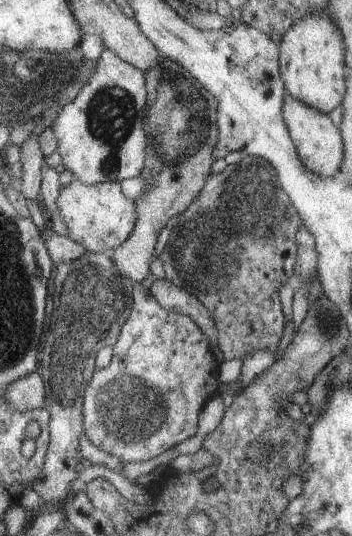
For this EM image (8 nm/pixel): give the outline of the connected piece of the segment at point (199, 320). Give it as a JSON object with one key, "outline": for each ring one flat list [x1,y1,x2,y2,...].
{"outline":[[153,280,149,286,149,292,156,303,160,307,164,307,166,311,174,311,180,315,188,315,194,325,202,331,202,335,206,337,208,345,212,343,218,349,218,337,214,327,214,321,210,317,207,309,188,291,184,291,181,287,174,285,171,280]]}

